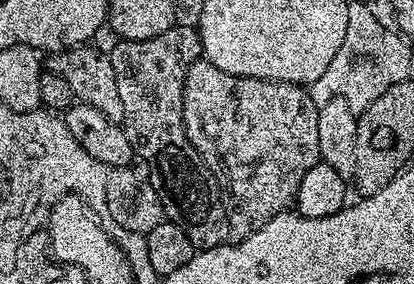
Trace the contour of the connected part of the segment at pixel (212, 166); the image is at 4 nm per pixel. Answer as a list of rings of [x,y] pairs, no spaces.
[[[198,60],[189,66],[183,88],[183,124],[187,132],[187,140],[191,140],[191,144],[201,158],[205,169],[221,185],[225,211],[229,213],[229,232],[234,239],[252,238],[255,232],[259,232],[263,228],[263,224],[267,224],[272,218],[286,213],[294,205],[303,176],[307,176],[307,172],[311,172],[311,168],[321,157],[318,109],[318,103],[314,102],[312,93],[304,85],[296,82],[272,82],[266,78],[240,78],[234,74],[223,72],[223,68],[215,68],[215,64],[211,64],[207,60]]]

